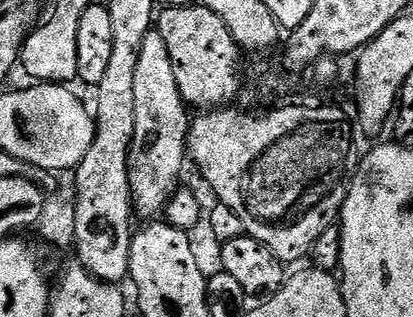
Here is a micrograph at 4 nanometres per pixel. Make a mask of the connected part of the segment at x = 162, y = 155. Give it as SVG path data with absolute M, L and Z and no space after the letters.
M152 31L143 40L135 66L135 134L129 152L129 181L131 182L134 213L138 219L160 217L170 198L180 187L179 178L187 164L188 135L191 118L188 107L179 94L175 70L167 44L159 31Z

